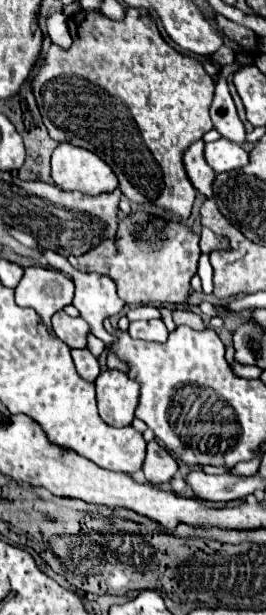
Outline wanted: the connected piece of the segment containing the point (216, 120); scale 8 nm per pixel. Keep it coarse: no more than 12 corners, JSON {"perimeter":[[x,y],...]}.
{"perimeter":[[219,70],[211,120],[223,138],[243,144],[247,130],[237,108],[227,74]]}

